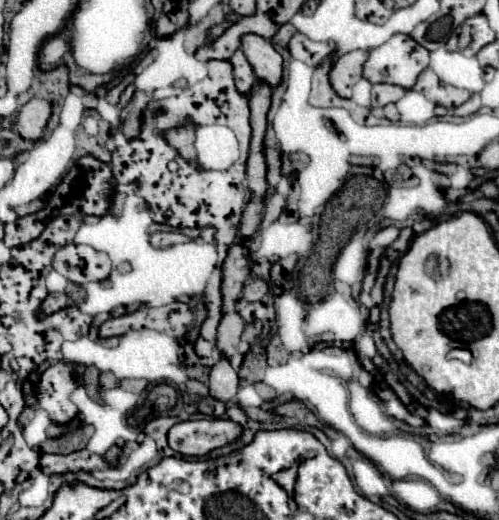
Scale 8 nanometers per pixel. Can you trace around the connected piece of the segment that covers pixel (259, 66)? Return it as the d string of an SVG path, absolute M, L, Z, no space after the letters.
M248 33L240 39L240 49L244 51L248 63L252 65L258 79L276 87L282 79L282 57L276 53L272 43L260 35Z

